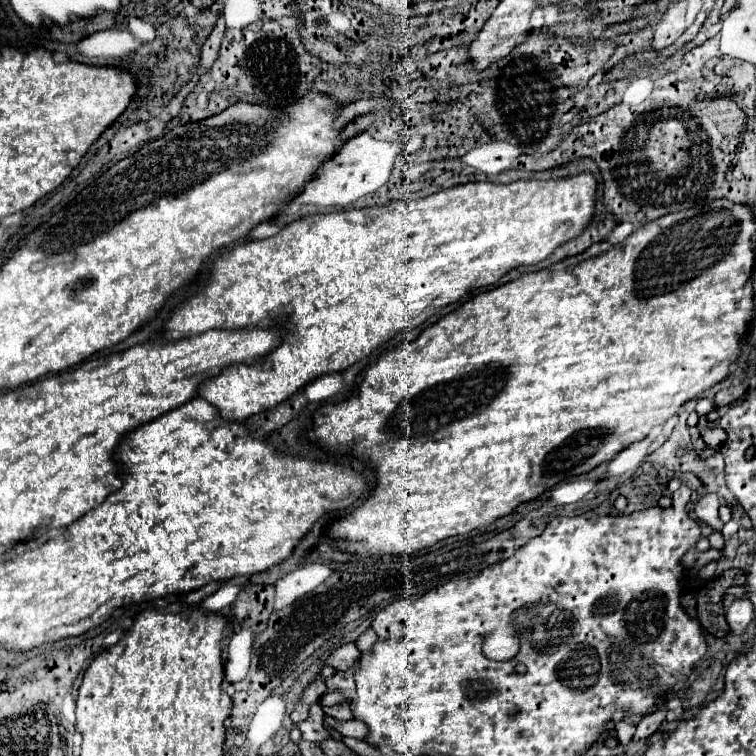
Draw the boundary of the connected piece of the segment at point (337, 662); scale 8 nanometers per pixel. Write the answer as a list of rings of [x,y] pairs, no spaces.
[[[348,643],[348,645],[336,649],[336,651],[330,655],[328,661],[326,661],[326,665],[334,667],[336,671],[348,671],[358,659],[360,659],[360,651],[356,649],[354,643]]]

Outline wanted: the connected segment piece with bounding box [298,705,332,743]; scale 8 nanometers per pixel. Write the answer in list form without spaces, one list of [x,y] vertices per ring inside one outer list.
[[[320,705],[310,707],[310,717],[302,723],[298,723],[298,729],[302,731],[302,739],[306,741],[326,741],[330,739],[330,731],[324,727],[324,711]]]

